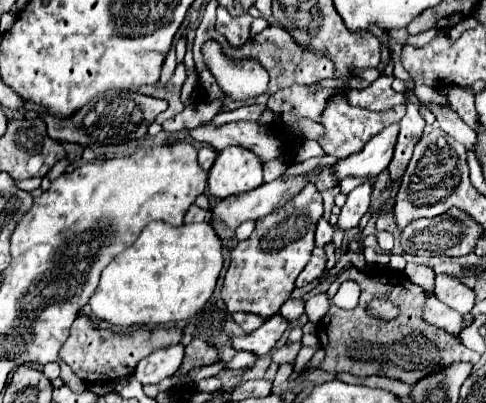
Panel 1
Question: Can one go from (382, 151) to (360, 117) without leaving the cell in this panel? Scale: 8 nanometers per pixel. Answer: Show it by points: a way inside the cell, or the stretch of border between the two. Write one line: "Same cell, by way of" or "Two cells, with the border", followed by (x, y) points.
Two cells, with the border (338, 159), (359, 152), (368, 143), (370, 138), (383, 132), (386, 126), (398, 123)

